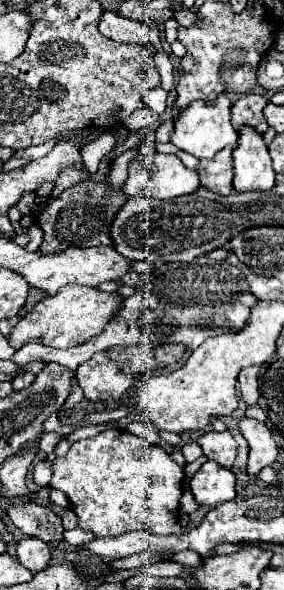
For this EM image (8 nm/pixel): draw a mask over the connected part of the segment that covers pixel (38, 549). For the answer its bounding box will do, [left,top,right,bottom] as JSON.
[16,537,52,573]

